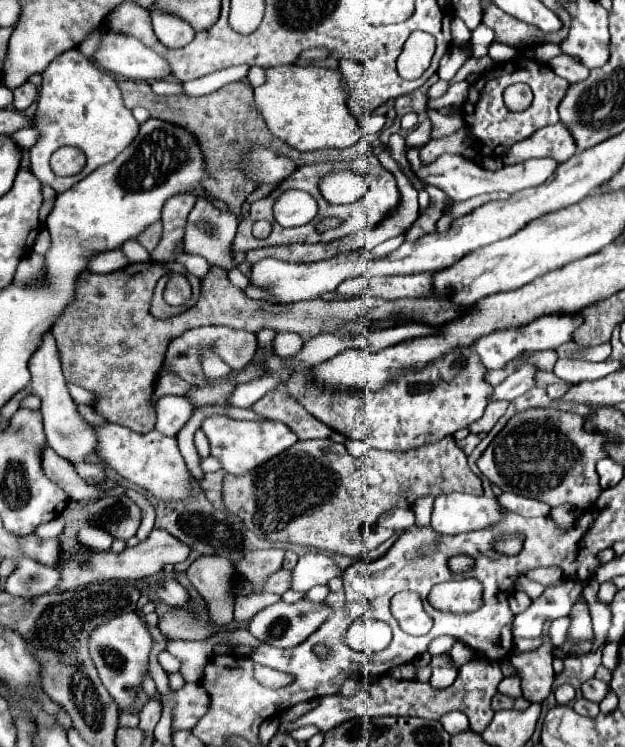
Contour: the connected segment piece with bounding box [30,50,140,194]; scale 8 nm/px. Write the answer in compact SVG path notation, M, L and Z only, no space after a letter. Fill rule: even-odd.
M68 50L62 56L56 56L50 66L42 72L42 86L38 92L34 128L38 130L38 140L30 148L30 162L34 176L61 194L74 184L86 178L96 168L112 162L138 134L140 124L134 120L132 112L122 102L122 92L118 82L102 72L92 60L88 60L80 50ZM58 146L78 146L88 162L82 172L60 178L50 170L50 156Z

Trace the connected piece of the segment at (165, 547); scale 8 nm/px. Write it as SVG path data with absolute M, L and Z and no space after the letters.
M152 530L152 534L144 542L140 542L134 548L126 548L122 554L114 554L114 552L94 554L78 546L76 540L62 540L62 556L60 556L60 564L56 566L62 572L62 580L58 588L74 590L90 582L104 582L104 580L114 580L114 578L124 578L124 580L146 578L146 576L160 572L166 564L184 562L188 554L190 554L190 548L186 544L180 544L180 540L172 538L170 532L164 532L164 530Z

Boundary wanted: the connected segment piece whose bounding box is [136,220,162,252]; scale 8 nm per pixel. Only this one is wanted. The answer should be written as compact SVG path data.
M158 220L156 224L150 224L136 240L148 250L148 252L152 252L154 248L156 248L156 244L158 244L158 240L160 240L160 236L162 236L162 222Z

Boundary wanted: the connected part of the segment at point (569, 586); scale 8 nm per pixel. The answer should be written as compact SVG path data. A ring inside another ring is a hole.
M570 580L547 588L539 598L532 601L526 612L514 618L514 638L538 638L541 636L544 621L568 615L581 595L582 586Z

